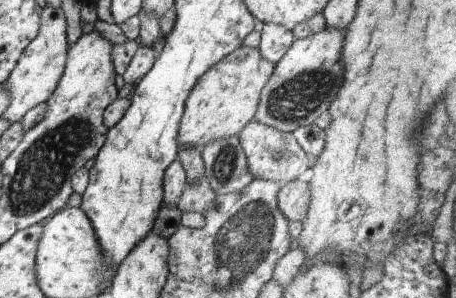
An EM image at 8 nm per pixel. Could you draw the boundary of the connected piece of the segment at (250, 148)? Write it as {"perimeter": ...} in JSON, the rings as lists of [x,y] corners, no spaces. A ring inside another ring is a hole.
{"perimeter":[[[253,120],[237,135],[241,148],[245,152],[249,172],[255,179],[277,180],[281,185],[285,185],[291,180],[299,179],[301,174],[305,174],[311,166],[309,155],[303,152],[292,133],[284,133]]]}

